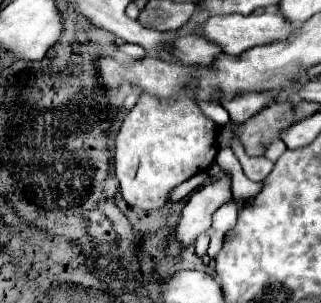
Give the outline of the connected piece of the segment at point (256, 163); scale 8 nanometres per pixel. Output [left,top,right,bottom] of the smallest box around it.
[231,140,275,182]

